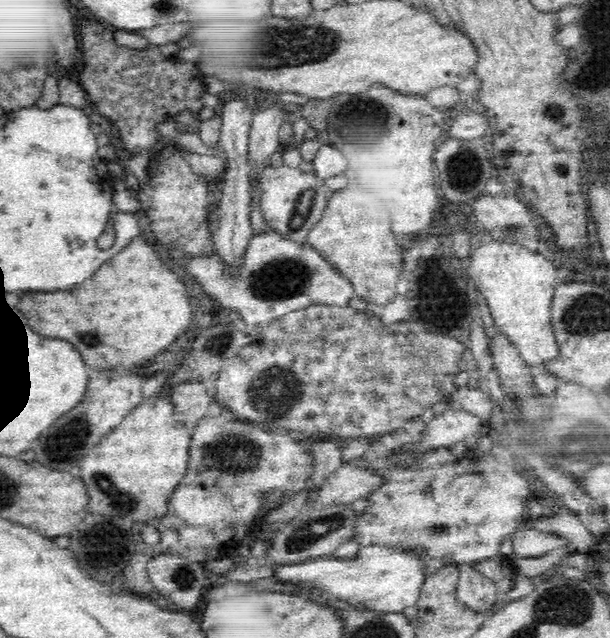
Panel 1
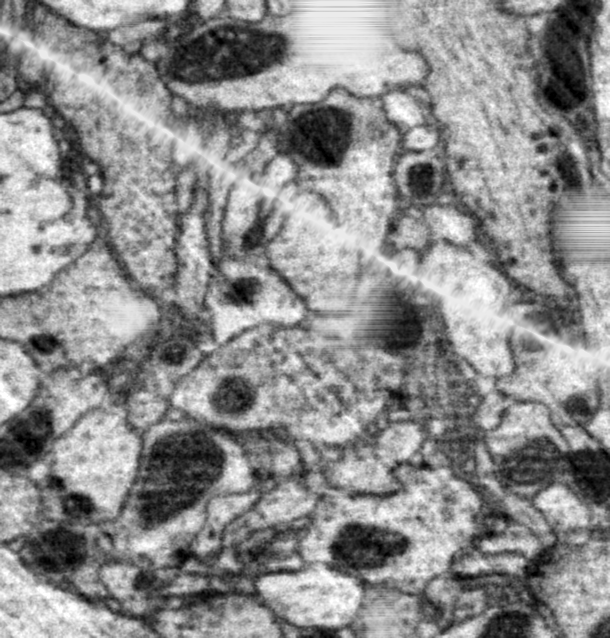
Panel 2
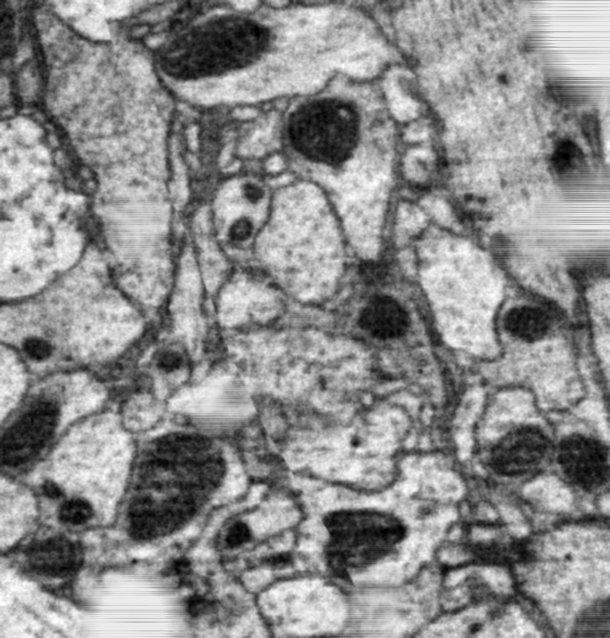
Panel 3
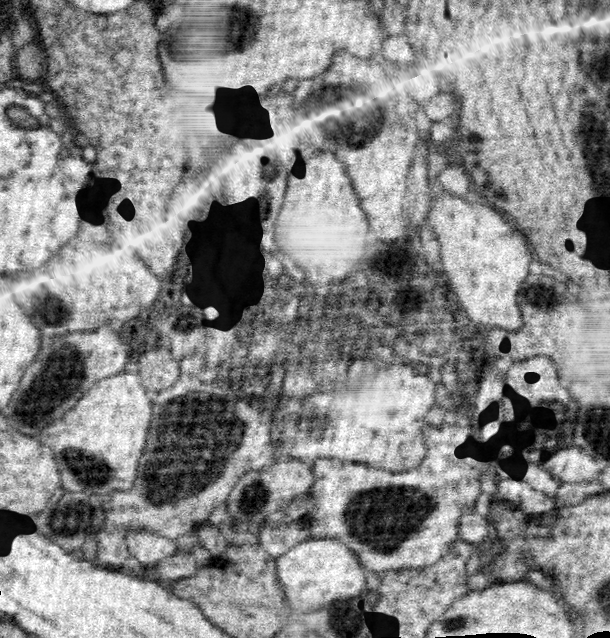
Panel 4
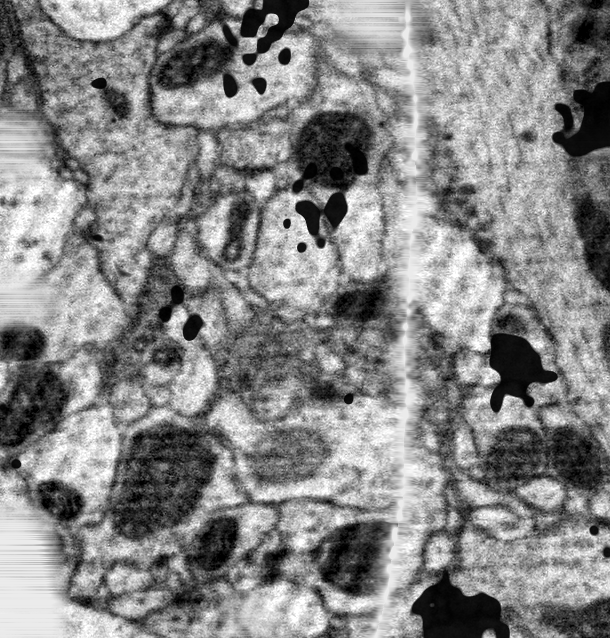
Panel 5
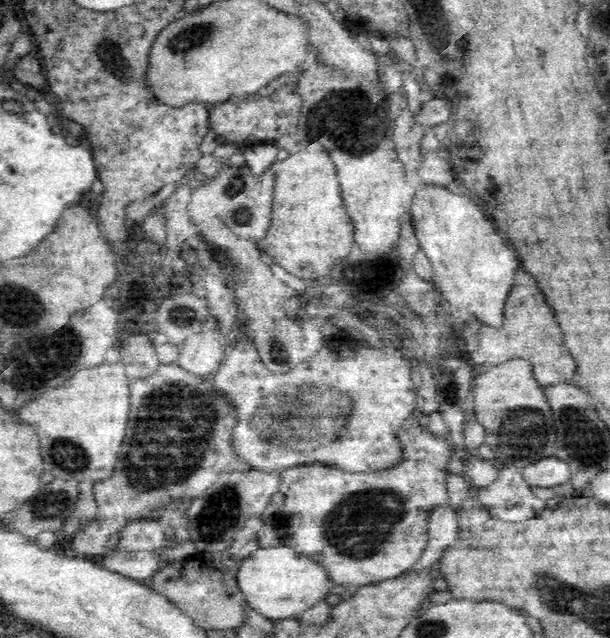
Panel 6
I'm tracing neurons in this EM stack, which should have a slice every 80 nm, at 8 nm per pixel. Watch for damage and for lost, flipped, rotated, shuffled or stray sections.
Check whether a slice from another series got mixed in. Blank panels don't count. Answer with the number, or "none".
none

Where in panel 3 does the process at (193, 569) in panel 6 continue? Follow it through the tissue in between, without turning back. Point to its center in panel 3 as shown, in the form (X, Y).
(221, 635)

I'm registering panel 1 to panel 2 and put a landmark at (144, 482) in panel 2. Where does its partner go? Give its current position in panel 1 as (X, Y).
(188, 474)

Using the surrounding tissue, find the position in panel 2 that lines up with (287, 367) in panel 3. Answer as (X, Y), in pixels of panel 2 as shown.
(294, 378)

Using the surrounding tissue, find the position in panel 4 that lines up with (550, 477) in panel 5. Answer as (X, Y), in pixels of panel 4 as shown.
(575, 448)

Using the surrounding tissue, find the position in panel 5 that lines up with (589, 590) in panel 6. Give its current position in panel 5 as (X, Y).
(582, 607)

